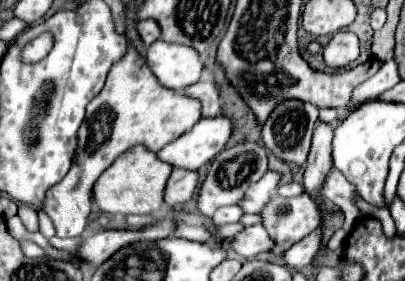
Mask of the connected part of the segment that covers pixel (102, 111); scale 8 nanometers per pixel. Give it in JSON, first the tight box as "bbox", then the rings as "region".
{"bbox":[44,46,200,238],"region":[[[128,46],[126,56],[112,66],[102,92],[86,106],[86,118],[78,130],[78,148],[68,174],[48,190],[48,202],[44,212],[52,218],[58,238],[80,236],[90,216],[90,192],[98,176],[128,148],[142,144],[148,150],[158,152],[168,142],[188,132],[196,120],[200,120],[200,102],[184,96],[182,92],[168,90],[152,78],[148,64],[142,56]]]}

